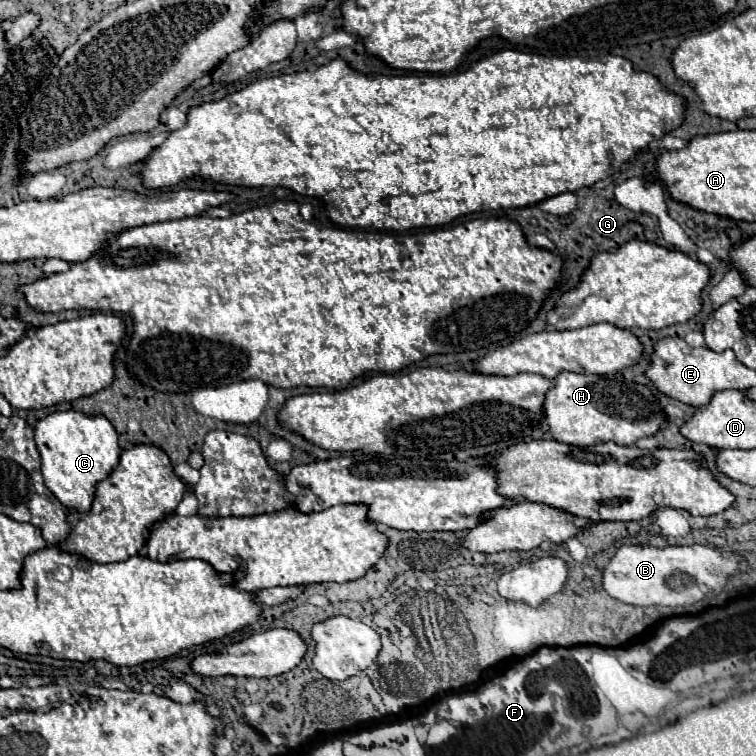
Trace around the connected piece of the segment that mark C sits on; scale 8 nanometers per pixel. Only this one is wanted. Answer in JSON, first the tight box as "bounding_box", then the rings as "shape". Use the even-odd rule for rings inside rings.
{"bounding_box":[35,411,121,513],"shape":[[[55,411],[55,413],[49,413],[45,419],[37,421],[35,443],[37,443],[37,449],[41,453],[41,473],[45,477],[47,489],[65,507],[73,507],[79,513],[89,511],[97,481],[105,479],[115,469],[115,465],[119,463],[119,453],[121,451],[119,451],[119,445],[117,445],[117,431],[111,425],[111,421],[103,415],[93,415],[91,417],[91,415],[85,415],[81,411]]]}

